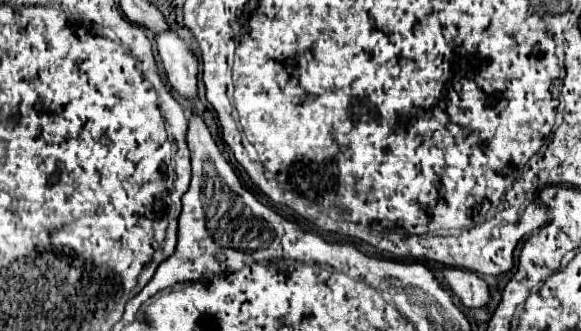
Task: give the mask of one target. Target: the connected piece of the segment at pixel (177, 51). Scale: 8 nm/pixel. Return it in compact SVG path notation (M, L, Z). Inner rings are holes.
M172 30L158 34L156 46L158 46L158 56L162 58L162 66L170 86L182 98L196 100L198 98L198 86L196 86L198 62L192 50Z

